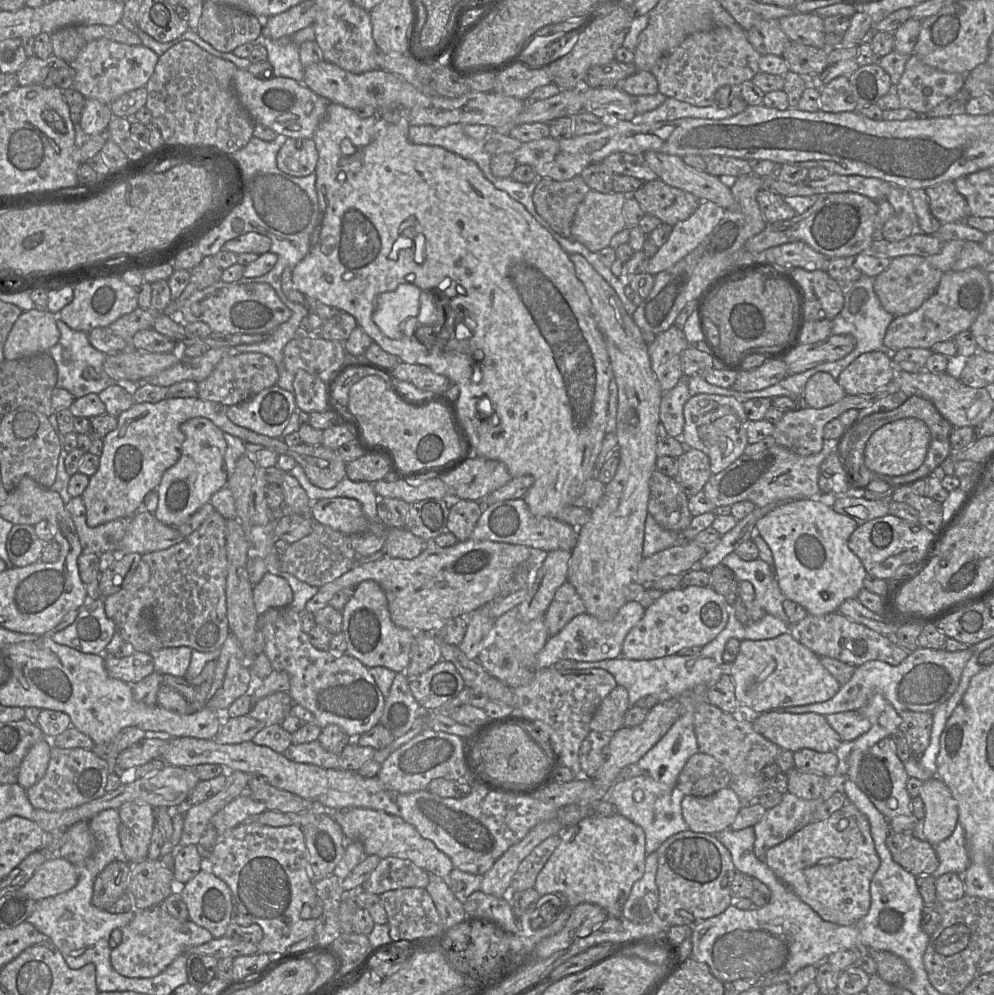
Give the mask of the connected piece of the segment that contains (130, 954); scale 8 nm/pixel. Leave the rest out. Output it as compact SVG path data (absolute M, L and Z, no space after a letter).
M162 903L143 910L134 910L132 921L122 929L122 941L112 948L112 967L130 978L152 978L163 972L174 959L189 948L211 941L214 937L191 920L180 921L170 915Z

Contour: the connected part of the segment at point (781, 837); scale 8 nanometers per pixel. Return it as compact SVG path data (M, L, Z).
M829 778L819 798L805 800L786 792L781 802L770 808L753 828L755 856L765 862L766 852L788 839L806 825L815 822L814 812L834 792L840 789L841 778Z

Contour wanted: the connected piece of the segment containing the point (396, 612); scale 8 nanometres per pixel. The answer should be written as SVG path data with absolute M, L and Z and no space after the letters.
M467 539L454 546L441 548L434 541L428 541L425 549L413 559L400 559L384 556L381 559L353 568L319 588L318 592L306 603L305 611L314 613L325 606L333 596L344 588L355 588L365 580L373 580L384 591L392 622L414 633L435 633L455 617L468 616L472 612L493 601L496 597L505 597L515 591L528 587L531 574L528 560L534 553L525 545L509 544L493 541L475 541Z

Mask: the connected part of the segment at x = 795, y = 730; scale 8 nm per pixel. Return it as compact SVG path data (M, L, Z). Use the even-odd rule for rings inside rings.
M769 711L762 714L746 712L746 718L751 718L753 729L782 750L797 750L807 748L817 752L843 751L845 745L839 734L829 725L825 716L808 712L802 714Z

